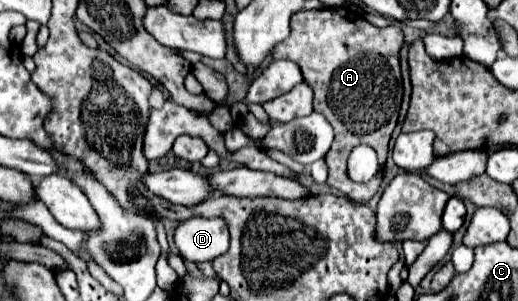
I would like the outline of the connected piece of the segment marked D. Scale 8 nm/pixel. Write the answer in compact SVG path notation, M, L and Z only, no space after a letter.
M192 218L178 224L174 244L184 260L210 262L228 250L228 228L222 218Z

